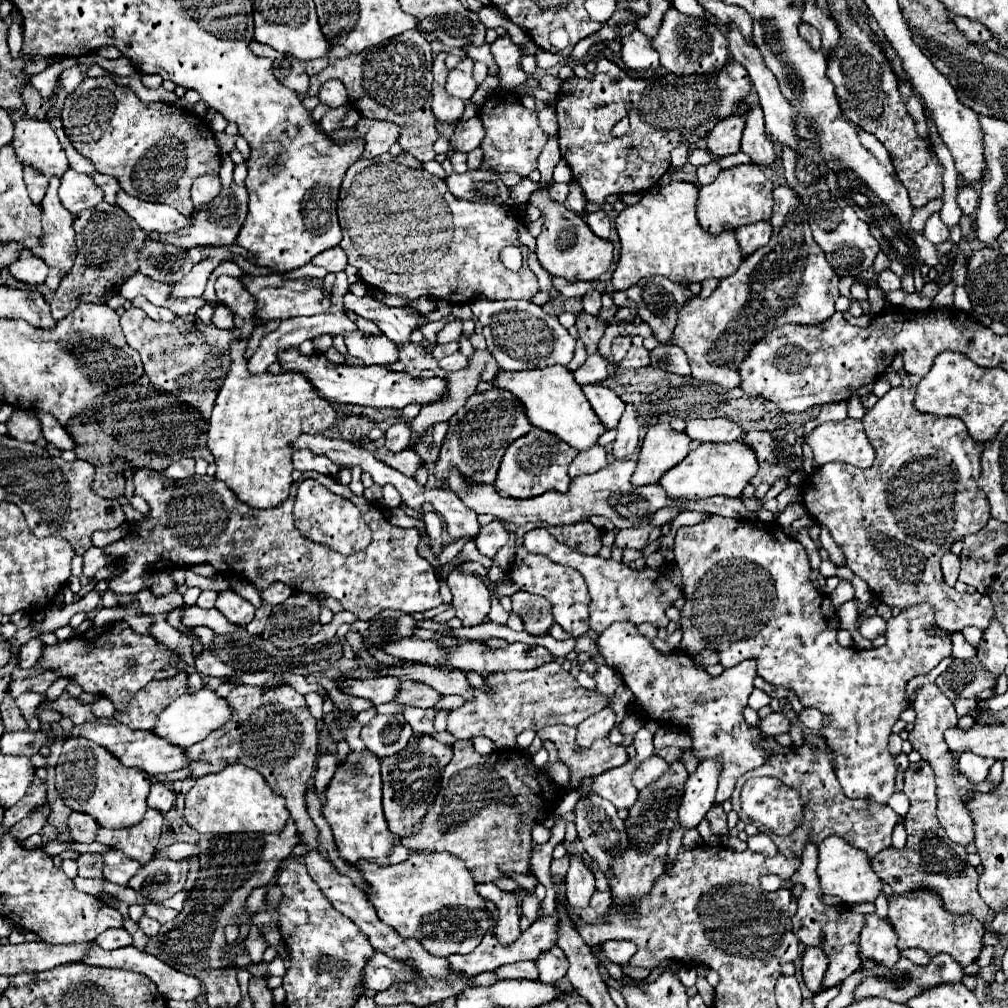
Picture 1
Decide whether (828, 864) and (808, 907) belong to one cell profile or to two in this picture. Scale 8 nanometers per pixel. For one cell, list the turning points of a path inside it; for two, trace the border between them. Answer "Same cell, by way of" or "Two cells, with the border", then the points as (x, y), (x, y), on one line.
Two cells, with the border (817, 848), (817, 874), (819, 875), (821, 890), (824, 893)

